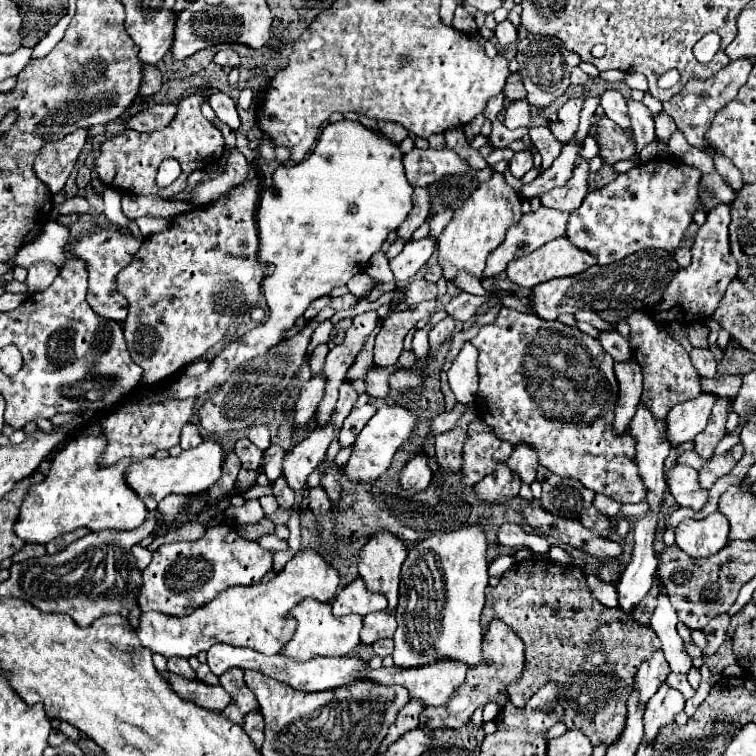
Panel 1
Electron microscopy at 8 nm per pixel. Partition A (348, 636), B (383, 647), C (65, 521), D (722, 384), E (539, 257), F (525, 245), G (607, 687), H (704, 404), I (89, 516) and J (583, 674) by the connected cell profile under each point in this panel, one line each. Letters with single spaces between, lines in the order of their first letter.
A
B
C I
D
E
F
G J
H

